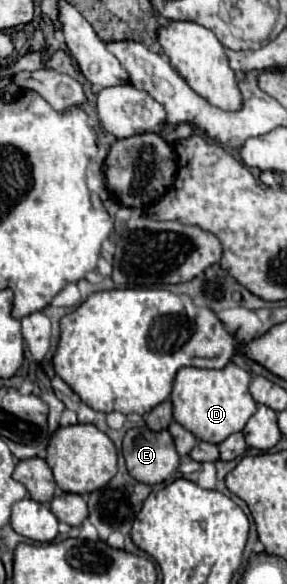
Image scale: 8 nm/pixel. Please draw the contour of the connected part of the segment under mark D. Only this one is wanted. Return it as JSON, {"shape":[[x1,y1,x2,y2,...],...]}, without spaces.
{"shape":[[228,363,222,369,198,369,198,367,182,367,176,373,172,387,172,405,174,419,184,425,198,439,208,443,222,443,232,433,244,429,246,421,256,413,258,405,252,399,248,385,252,377,246,369,236,363]]}

